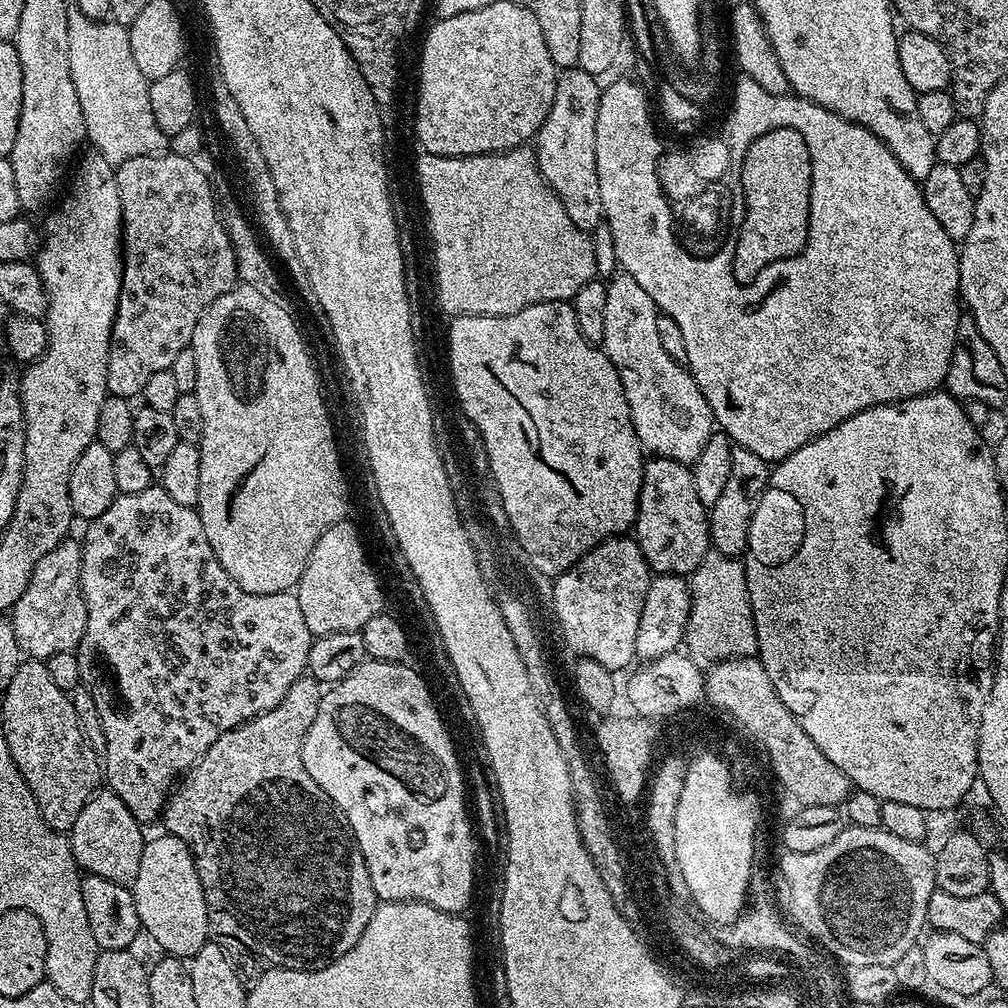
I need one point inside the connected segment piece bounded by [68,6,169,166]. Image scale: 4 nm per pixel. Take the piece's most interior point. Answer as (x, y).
(113, 93)

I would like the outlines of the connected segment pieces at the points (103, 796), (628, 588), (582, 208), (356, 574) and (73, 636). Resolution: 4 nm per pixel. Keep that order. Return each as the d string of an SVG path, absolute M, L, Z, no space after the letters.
M110 790L97 791L86 806L82 806L82 814L78 814L78 822L74 822L70 833L72 856L76 859L77 868L90 876L132 885L138 878L138 866L142 863L142 850L146 843L146 835L140 828L143 828L141 821L130 814L126 802L122 802L118 794Z
M621 534L591 548L577 564L572 564L551 581L552 604L556 607L560 632L564 635L565 642L577 652L577 657L593 660L610 670L624 668L631 660L637 659L638 618L642 618L642 602L646 602L646 590L652 577L653 573L644 561L639 544L635 539Z
M578 66L557 75L554 102L534 137L536 161L548 187L555 192L576 228L591 233L604 220L602 190L598 186L596 127L602 91L601 81Z
M348 522L325 530L322 538L318 538L295 589L302 614L306 617L306 626L310 626L313 637L335 632L360 632L370 618L381 615L384 590L380 588L381 577L376 571L371 564L364 564L356 532L352 532Z
M66 538L50 554L42 554L32 571L30 582L10 609L10 619L18 646L25 657L46 661L50 654L75 652L86 630L86 602L80 589L82 547Z

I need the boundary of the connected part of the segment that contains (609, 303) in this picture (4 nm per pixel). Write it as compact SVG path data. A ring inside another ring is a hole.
M627 274L612 276L607 286L604 352L616 368L632 368L632 360L644 360L644 356L628 356L632 348L640 348L640 352L652 348L652 352L660 356L660 368L664 368L664 456L690 466L712 437L714 421L710 406L692 373L663 349L658 338L658 309L650 294L646 294L646 290Z

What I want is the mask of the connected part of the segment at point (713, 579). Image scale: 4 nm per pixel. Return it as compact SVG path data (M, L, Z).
M709 550L704 561L691 573L692 605L684 644L688 656L704 666L711 666L734 656L751 656L757 651L756 627L746 586L744 565L737 557Z

